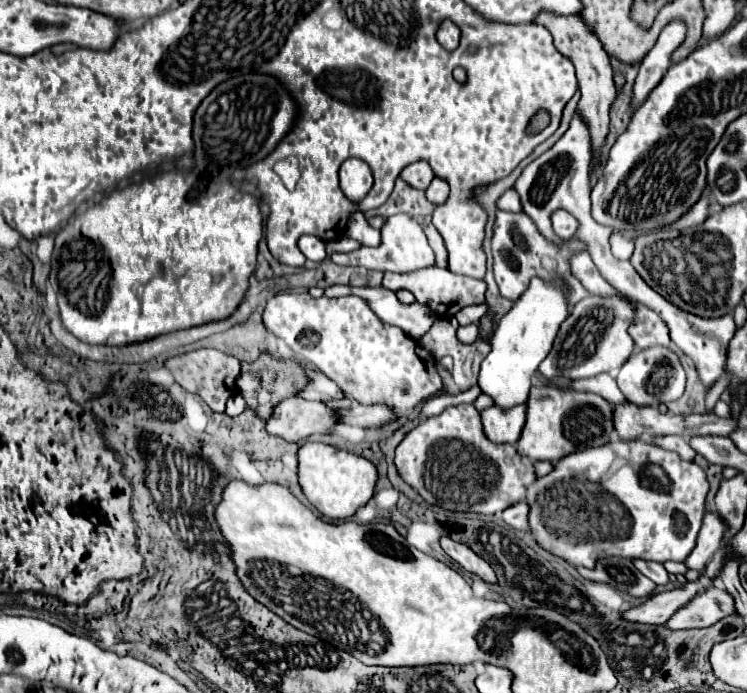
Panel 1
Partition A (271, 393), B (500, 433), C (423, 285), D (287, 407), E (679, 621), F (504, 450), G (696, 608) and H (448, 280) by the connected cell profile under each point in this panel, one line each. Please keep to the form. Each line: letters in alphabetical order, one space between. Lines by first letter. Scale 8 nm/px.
A
B
C H
D
E G
F

